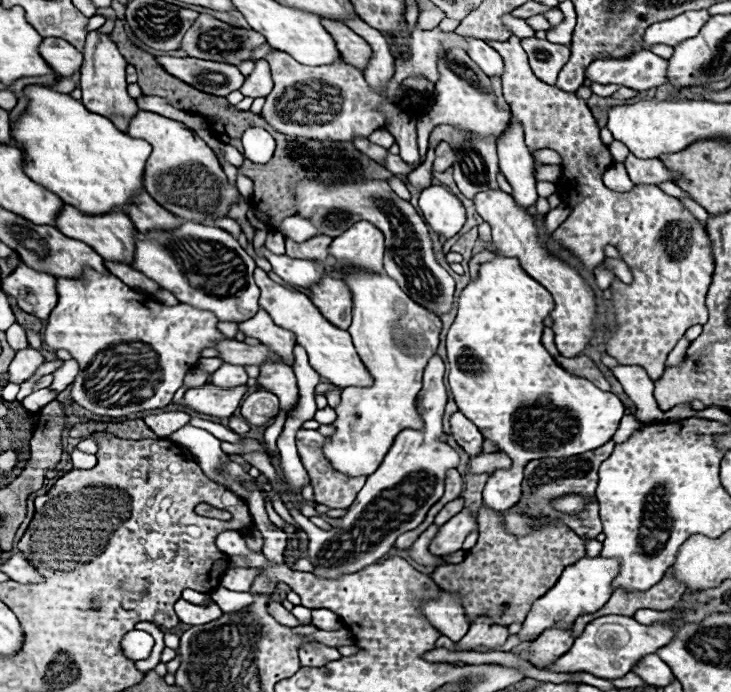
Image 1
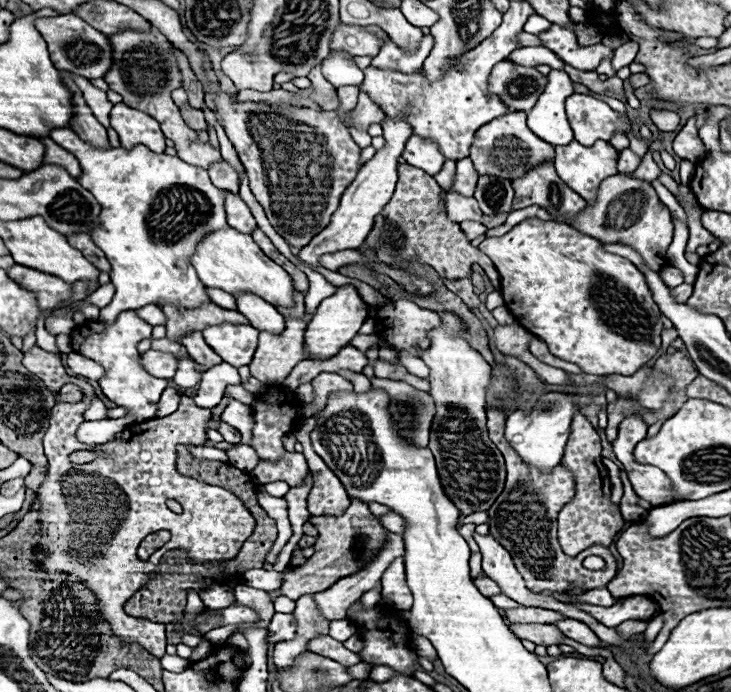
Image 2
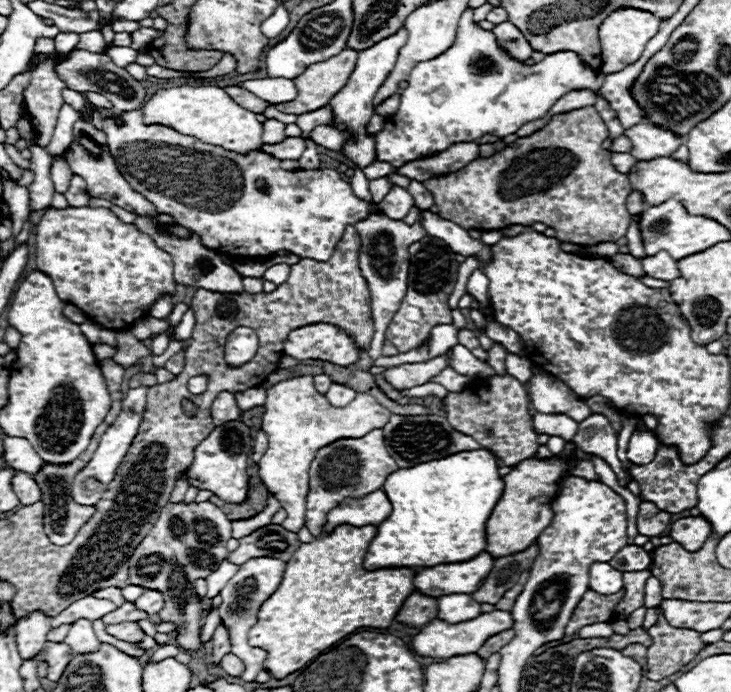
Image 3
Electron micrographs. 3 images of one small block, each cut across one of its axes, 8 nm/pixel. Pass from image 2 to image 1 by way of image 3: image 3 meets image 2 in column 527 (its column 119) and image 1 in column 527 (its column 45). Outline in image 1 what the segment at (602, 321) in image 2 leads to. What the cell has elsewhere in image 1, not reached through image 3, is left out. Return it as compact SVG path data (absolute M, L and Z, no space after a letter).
M504 190L478 192L474 196L474 206L476 206L478 214L492 226L492 246L496 248L496 252L500 256L518 258L520 266L536 282L544 284L544 288L548 288L548 292L554 296L556 308L550 316L554 320L552 330L556 334L556 348L562 356L578 356L578 352L582 352L594 336L592 320L594 320L594 312L596 312L596 300L594 300L594 292L590 290L588 282L584 282L584 278L574 268L570 268L556 256L548 254L548 248L544 248L542 240L538 238L538 228L536 228L534 216L530 216L526 210L518 208L510 194L506 194Z

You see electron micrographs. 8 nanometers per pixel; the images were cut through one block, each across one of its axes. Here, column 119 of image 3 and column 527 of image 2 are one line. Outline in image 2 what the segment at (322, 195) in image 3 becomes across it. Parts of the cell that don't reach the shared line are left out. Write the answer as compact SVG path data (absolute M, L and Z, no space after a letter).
M510 112L508 116L500 116L482 128L476 130L470 158L478 174L494 174L504 178L522 176L532 164L540 164L544 160L554 158L554 146L540 140L528 126L526 126L526 112Z

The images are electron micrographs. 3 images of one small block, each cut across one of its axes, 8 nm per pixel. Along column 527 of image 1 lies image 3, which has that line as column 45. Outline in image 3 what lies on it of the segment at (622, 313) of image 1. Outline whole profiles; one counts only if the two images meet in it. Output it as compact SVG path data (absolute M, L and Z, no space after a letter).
M42 54L38 56L38 66L34 70L26 68L24 72L30 74L30 84L24 90L26 108L34 122L40 124L40 144L48 144L58 120L58 110L64 104L62 88L66 84L58 78L54 70L54 60Z

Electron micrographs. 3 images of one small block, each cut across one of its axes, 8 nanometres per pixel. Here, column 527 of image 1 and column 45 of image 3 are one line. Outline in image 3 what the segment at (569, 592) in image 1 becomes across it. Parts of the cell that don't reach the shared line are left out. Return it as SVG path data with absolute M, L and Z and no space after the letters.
M36 612L16 624L16 648L22 660L32 660L46 642L46 634L52 630L50 616Z

